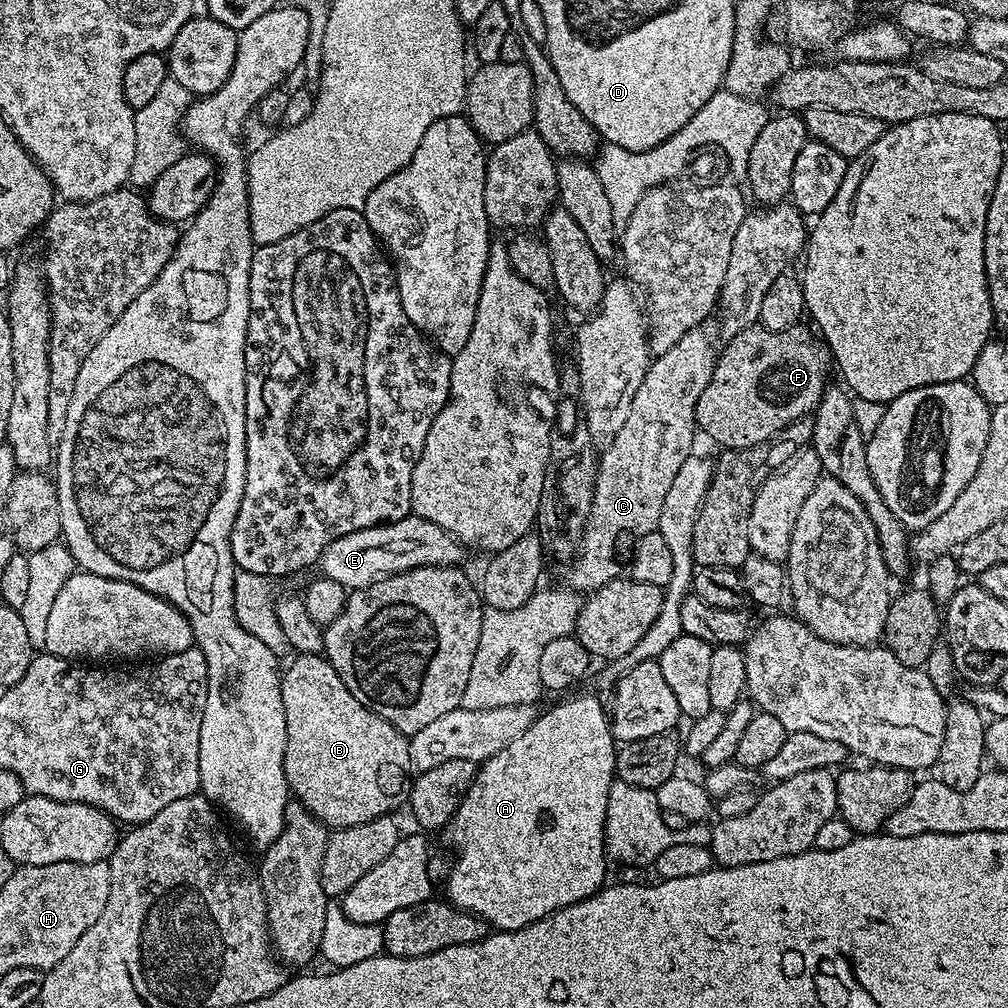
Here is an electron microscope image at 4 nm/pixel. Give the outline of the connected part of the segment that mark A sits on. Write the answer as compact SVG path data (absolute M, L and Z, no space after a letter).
M569 695L569 696L568 696L568 697L567 697L567 698L564 698L564 699L568 699L568 698L569 698L569 700L564 700L564 701L562 701L562 702L561 702L561 704L556 704L556 705L554 705L554 706L553 706L553 708L548 708L548 709L546 709L546 710L545 710L545 712L544 712L544 709L543 709L543 711L541 711L541 712L540 712L540 713L539 713L539 715L537 715L537 718L536 718L536 720L535 720L535 722L533 722L533 724L532 724L532 725L530 725L530 726L529 726L529 728L527 728L527 729L526 729L526 730L522 730L522 734L518 734L518 738L514 738L514 742L510 742L510 746L506 746L506 747L505 747L505 748L503 748L503 749L502 749L502 750L498 750L498 754L494 754L494 758L490 758L490 759L489 759L489 760L485 760L485 761L483 761L483 763L481 763L481 764L480 764L480 765L479 765L479 767L477 767L477 770L476 770L476 777L475 777L475 778L474 778L474 782L473 782L473 783L472 783L472 785L471 785L471 786L470 786L470 790L469 790L469 791L468 791L468 792L467 792L467 793L466 793L466 794L465 794L465 796L464 796L464 797L463 797L463 798L462 798L462 802L461 802L461 803L460 803L460 805L459 805L459 806L458 806L458 810L457 810L457 811L456 811L456 813L454 813L454 814L453 814L453 815L452 815L452 821L450 821L450 823L448 823L448 827L447 827L447 829L446 829L446 835L448 835L448 840L449 840L449 842L450 842L450 843L452 843L452 848L453 848L453 850L454 850L454 851L456 851L456 869L454 869L454 870L453 870L453 872L452 872L452 873L450 873L450 874L449 874L449 876L448 876L448 893L446 893L446 899L447 899L447 901L448 901L448 903L450 903L450 904L453 904L453 906L455 906L455 907L456 907L456 908L461 908L461 909L462 909L462 911L464 911L464 912L473 912L473 913L474 913L474 914L475 914L475 916L481 916L481 917L482 917L482 919L483 919L483 920L484 920L484 921L485 921L485 922L487 922L487 923L488 923L488 925L489 925L489 926L491 926L491 927L492 927L492 928L493 928L493 929L495 929L495 931L497 931L497 932L513 932L513 931L514 931L514 930L522 930L522 926L530 926L530 925L531 925L531 924L533 924L533 923L534 923L534 922L538 922L538 921L539 921L539 920L541 920L541 919L542 919L542 918L546 918L546 917L547 917L547 916L548 916L548 915L549 915L549 914L550 914L550 913L552 913L552 912L557 912L557 911L558 911L558 910L562 910L562 909L563 909L563 908L565 908L565 907L566 907L566 906L570 906L570 905L571 905L571 904L573 904L573 903L574 903L574 902L582 902L582 901L583 901L583 900L585 900L585 899L586 899L586 898L590 898L590 897L591 897L591 896L593 896L593 894L594 894L594 893L596 893L596 892L598 892L598 891L600 891L600 889L601 889L601 888L603 888L603 887L605 887L605 884L606 884L606 880L604 880L604 871L606 871L606 870L607 870L607 868L608 868L608 867L610 867L610 861L609 861L609 859L608 859L608 857L607 857L607 855L606 855L606 853L605 853L605 850L604 850L604 823L605 823L605 822L606 822L606 802L607 802L607 801L608 801L608 795L609 795L609 794L610 794L610 786L611 786L611 785L612 785L612 781L613 781L613 780L615 780L615 779L616 779L616 750L617 750L617 747L618 747L618 742L617 742L617 740L615 740L615 739L614 739L614 737L612 737L612 725L611 725L611 723L610 723L610 716L609 716L609 713L608 713L608 712L607 712L607 711L606 711L606 708L605 708L605 705L604 705L604 708L603 708L603 706L602 706L602 705L600 705L600 700L599 700L599 698L598 698L598 697L596 697L596 696L572 696L572 697L571 697L571 696L572 696L572 695Z

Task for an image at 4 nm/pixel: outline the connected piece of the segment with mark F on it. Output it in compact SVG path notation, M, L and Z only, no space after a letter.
M761 326L743 328L728 344L719 349L714 374L702 390L696 407L696 427L704 432L721 449L754 448L767 445L771 436L779 437L790 422L811 417L825 388L829 387L828 371L833 371L834 361L823 339L811 336L803 326L775 332Z

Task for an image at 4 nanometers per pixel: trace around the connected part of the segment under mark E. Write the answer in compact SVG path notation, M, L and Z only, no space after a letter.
M410 514L401 520L393 520L391 524L376 524L373 528L354 530L350 534L342 534L330 546L326 546L324 553L320 555L319 571L328 576L334 582L338 582L346 589L365 588L376 580L383 580L386 576L392 576L396 572L405 572L411 568L422 566L456 566L461 563L466 552L465 545L452 536L442 526L434 526L434 522L424 520L421 516Z

